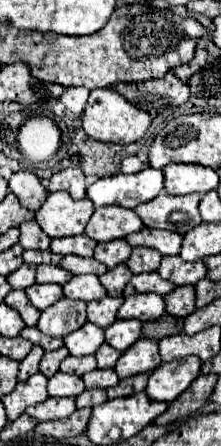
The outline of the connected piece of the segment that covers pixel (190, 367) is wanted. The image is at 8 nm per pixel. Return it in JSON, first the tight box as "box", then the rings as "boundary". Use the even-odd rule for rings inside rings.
{"box":[146,356,202,402],"boundary":[[[196,356],[162,362],[156,370],[150,372],[146,394],[152,400],[160,400],[160,402],[176,400],[200,374],[200,366],[202,360]]]}

